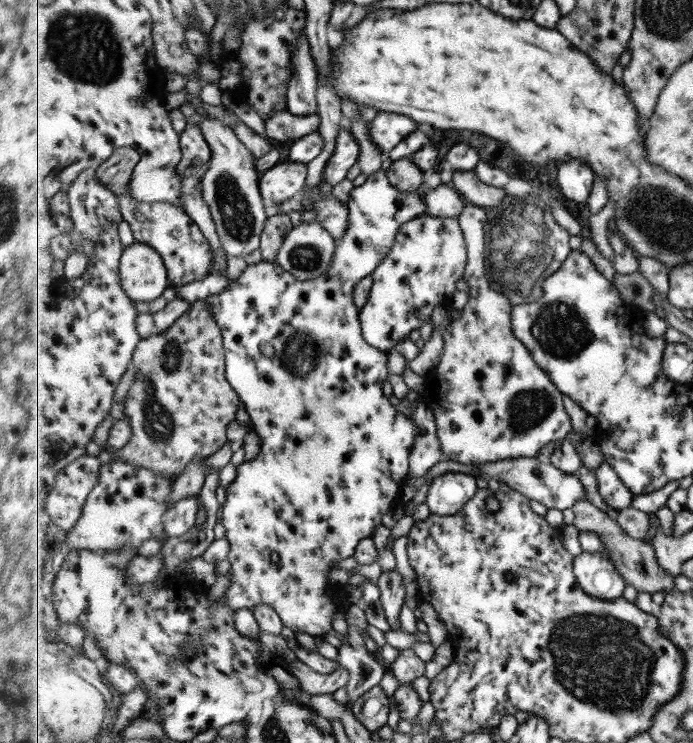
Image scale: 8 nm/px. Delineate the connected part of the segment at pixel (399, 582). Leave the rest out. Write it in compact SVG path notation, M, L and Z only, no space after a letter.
M393 569L393 571L382 573L377 580L377 584L380 588L387 620L392 626L392 630L403 630L401 629L401 620L399 620L399 614L401 614L401 608L405 606L405 596L407 596L403 576Z

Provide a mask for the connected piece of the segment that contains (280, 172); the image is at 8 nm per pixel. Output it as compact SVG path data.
M289 160L261 173L260 191L272 202L285 202L302 193L306 185L309 166Z

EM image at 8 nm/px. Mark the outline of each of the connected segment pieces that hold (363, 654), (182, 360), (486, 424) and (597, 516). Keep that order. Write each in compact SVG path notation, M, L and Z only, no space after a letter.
M351 608L345 615L349 632L345 637L347 640L338 648L337 659L350 672L347 687L352 702L375 688L383 680L387 669L373 658L365 646L363 633L370 625L366 613Z
M201 299L194 302L191 309L185 312L183 316L177 319L177 322L168 328L166 331L159 332L157 335L150 336L149 338L142 339L138 344L138 348L134 352L134 361L132 368L136 370L136 377L131 385L128 397L124 402L124 418L130 420L133 436L131 440L123 448L116 450L115 459L127 460L134 462L137 467L150 467L158 476L170 476L177 478L185 469L188 468L191 462L197 461L199 458L207 458L213 456L218 450L231 442L228 439L228 426L237 421L238 412L243 406L242 399L240 398L234 386L227 380L226 377L226 349L222 335L222 327L218 325L217 319L214 317L213 312L209 306L208 300Z
M470 203L458 218L469 253L469 264L464 278L470 289L469 298L462 315L451 321L444 332L444 351L435 368L443 408L435 408L434 415L443 454L449 460L477 466L521 457L535 458L539 456L541 448L547 446L549 442L559 443L570 438L575 446L580 446L583 441L582 436L573 430L569 414L563 406L564 392L559 390L550 374L538 365L526 343L515 334L512 327L514 307L509 296L493 290L485 276L489 274L487 250L491 250L491 245L487 246L487 242L492 242L486 231L485 223L488 218L487 208Z
M579 500L573 506L572 511L577 518L576 525L580 533L593 532L599 535L601 541L609 547L610 554L612 554L613 561L615 561L614 566L617 567L616 570L622 575L627 585L637 588L642 595L652 596L656 592L666 592L668 595L674 592L676 589L675 577L667 574L665 570L661 570L652 544L643 542L643 539L628 536L618 524L618 521L611 519L607 513L601 511L589 500Z

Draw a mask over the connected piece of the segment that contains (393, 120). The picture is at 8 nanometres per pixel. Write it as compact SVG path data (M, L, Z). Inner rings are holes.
M380 111L370 122L370 136L383 153L389 154L394 146L422 127L422 124L403 113Z

